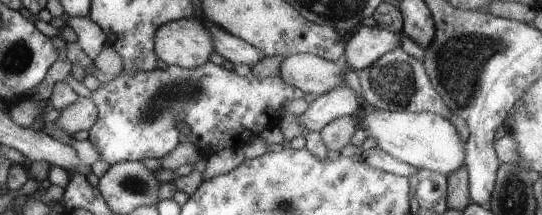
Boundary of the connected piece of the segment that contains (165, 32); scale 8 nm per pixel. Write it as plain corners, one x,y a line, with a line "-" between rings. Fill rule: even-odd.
191,17
163,24
156,32
156,56
183,69
205,65
215,45
202,22
202,18

